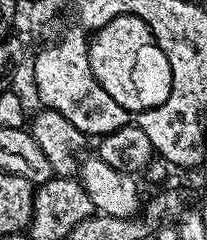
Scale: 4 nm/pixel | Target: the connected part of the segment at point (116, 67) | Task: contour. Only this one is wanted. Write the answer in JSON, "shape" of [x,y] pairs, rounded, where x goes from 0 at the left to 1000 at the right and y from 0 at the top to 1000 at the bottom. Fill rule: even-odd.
{"shape":[[[560,67],[493,117],[512,133],[580,133],[580,167],[541,167],[541,183],[502,183],[502,142],[469,129],[454,171],[430,179],[425,238],[440,300],[459,333],[628,475],[705,475],[787,446],[831,388],[836,300],[816,246],[758,183],[710,96],[662,83],[652,67]]]}

